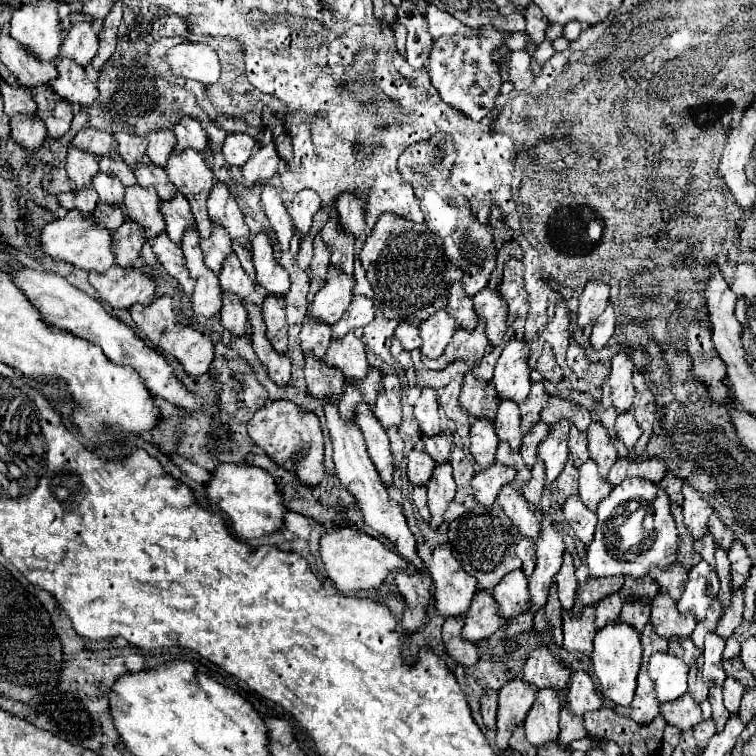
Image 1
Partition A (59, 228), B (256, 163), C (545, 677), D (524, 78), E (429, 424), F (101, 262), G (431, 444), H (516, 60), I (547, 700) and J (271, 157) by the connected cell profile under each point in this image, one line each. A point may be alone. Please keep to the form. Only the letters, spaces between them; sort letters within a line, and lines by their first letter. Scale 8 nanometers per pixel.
A F
B J
C
D H
E
G
I

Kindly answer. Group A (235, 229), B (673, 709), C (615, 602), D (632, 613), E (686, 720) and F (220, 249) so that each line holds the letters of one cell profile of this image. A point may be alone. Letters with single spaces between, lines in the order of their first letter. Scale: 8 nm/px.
A
B E
C
D
F

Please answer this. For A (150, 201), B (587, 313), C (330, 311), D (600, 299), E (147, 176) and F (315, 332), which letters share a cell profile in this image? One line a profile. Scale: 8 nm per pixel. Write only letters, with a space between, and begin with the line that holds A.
A
B D
C
E
F

